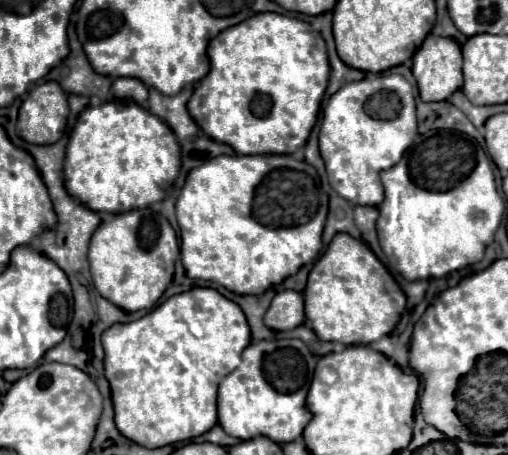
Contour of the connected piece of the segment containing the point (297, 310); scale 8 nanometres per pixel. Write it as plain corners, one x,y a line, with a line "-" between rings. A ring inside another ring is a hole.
280,290
270,302
264,324
272,330
292,330
304,322
304,298
296,290

